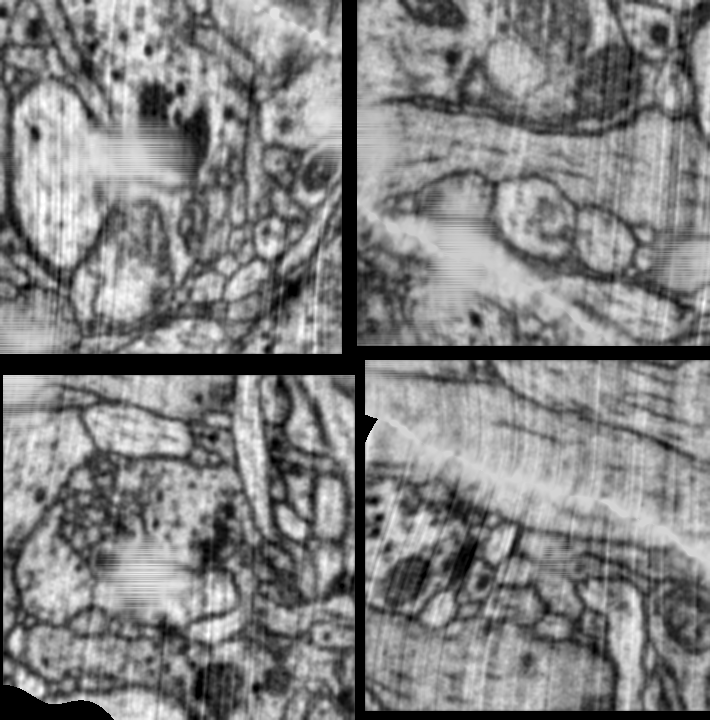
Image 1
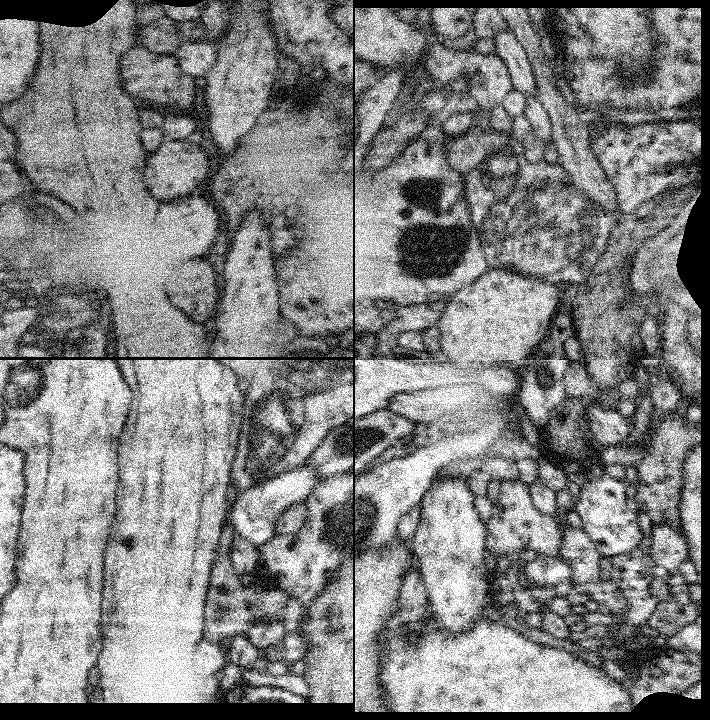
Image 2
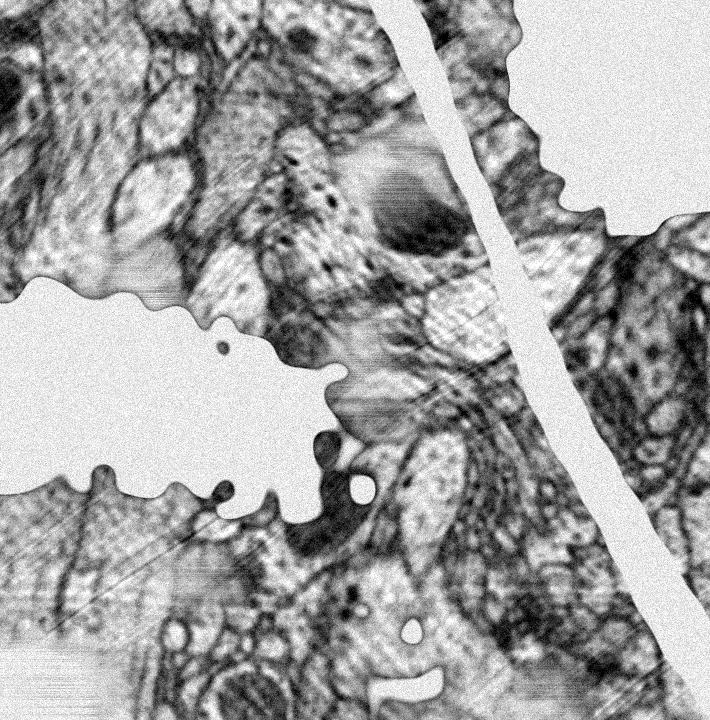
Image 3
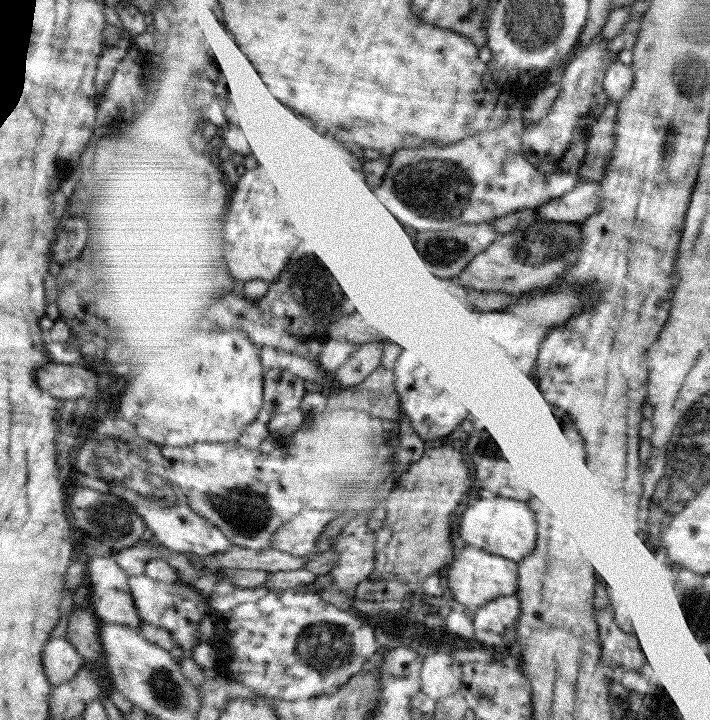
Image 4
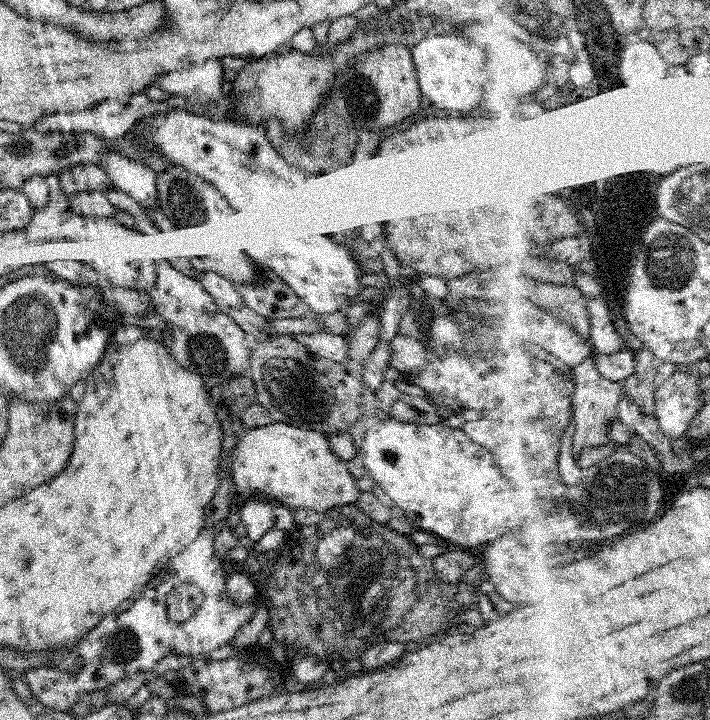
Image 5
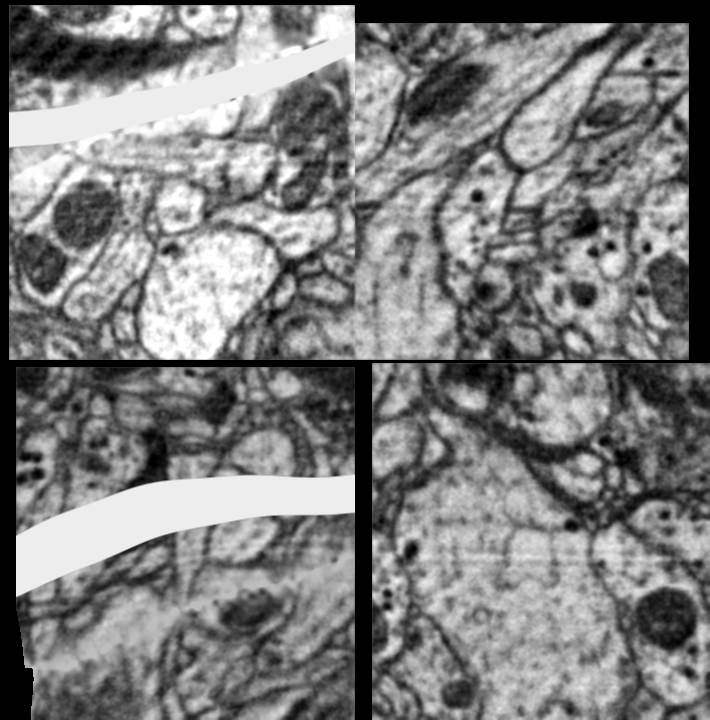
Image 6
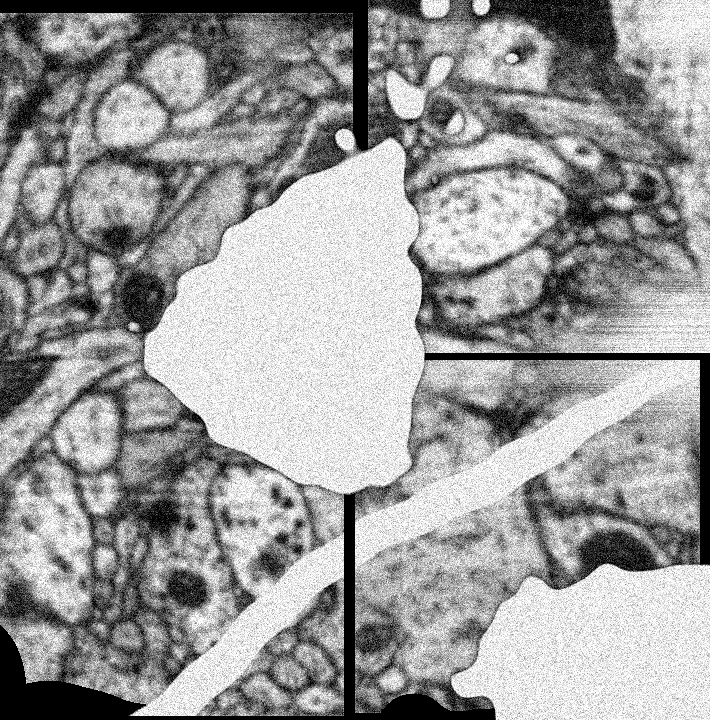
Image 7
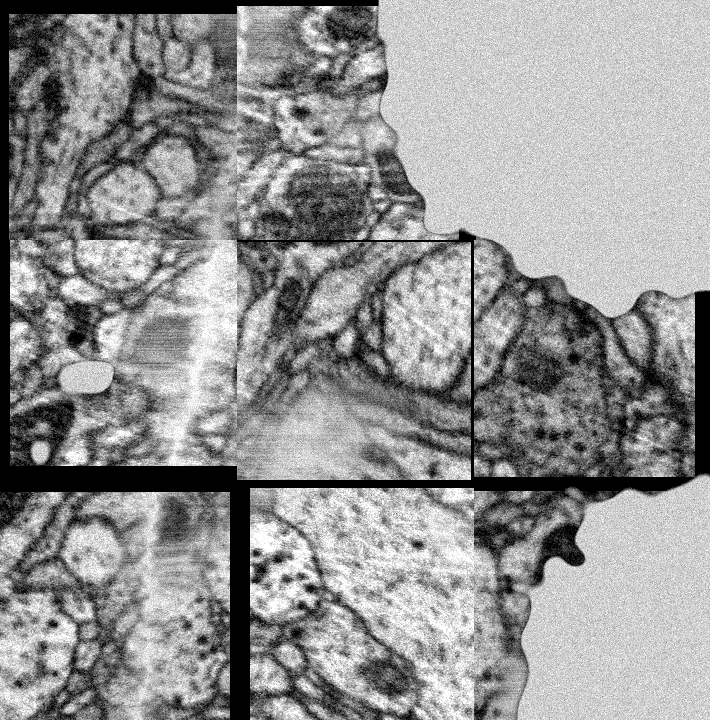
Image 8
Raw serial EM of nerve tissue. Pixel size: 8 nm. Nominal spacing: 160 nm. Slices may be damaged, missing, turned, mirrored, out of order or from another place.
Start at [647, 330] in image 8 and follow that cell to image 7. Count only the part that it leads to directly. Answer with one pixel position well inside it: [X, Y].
[669, 254]

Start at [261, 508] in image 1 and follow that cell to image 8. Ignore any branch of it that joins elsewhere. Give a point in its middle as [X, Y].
[75, 603]

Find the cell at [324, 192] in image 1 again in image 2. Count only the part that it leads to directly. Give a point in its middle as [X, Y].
[450, 18]

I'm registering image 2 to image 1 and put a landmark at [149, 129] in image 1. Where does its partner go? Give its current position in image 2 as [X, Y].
[453, 247]

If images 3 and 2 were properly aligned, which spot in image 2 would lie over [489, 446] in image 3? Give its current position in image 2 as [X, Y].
[502, 459]

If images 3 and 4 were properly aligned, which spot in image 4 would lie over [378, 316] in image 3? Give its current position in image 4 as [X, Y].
[293, 403]

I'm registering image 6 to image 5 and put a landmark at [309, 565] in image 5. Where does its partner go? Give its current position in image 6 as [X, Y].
[648, 445]

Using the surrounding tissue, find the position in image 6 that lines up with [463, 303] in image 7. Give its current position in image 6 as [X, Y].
[543, 391]

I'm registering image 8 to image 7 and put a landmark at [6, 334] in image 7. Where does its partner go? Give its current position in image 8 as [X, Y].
[18, 381]

